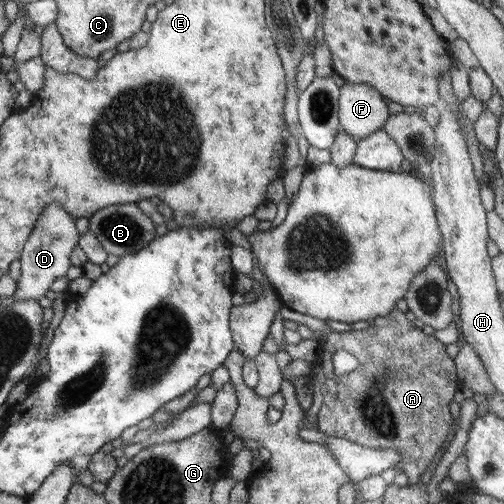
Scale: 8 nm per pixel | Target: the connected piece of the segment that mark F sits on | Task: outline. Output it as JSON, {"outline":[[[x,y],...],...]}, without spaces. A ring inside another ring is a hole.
{"outline":[[[345,82],[340,90],[341,130],[359,140],[383,128],[390,114],[384,97],[374,87]]]}

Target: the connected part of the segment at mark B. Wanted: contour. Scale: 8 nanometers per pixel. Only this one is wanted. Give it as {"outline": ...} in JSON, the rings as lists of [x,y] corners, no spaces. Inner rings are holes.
{"outline":[[[119,203],[101,208],[89,218],[89,231],[100,241],[102,248],[108,254],[124,256],[142,250],[157,235],[156,225],[152,223],[148,214],[145,214],[137,203]]]}

